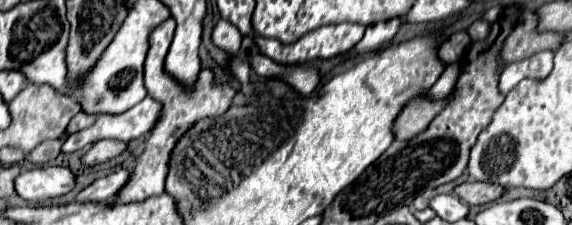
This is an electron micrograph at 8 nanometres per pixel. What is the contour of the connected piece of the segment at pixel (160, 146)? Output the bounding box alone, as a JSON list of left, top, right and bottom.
[114,17,238,203]

